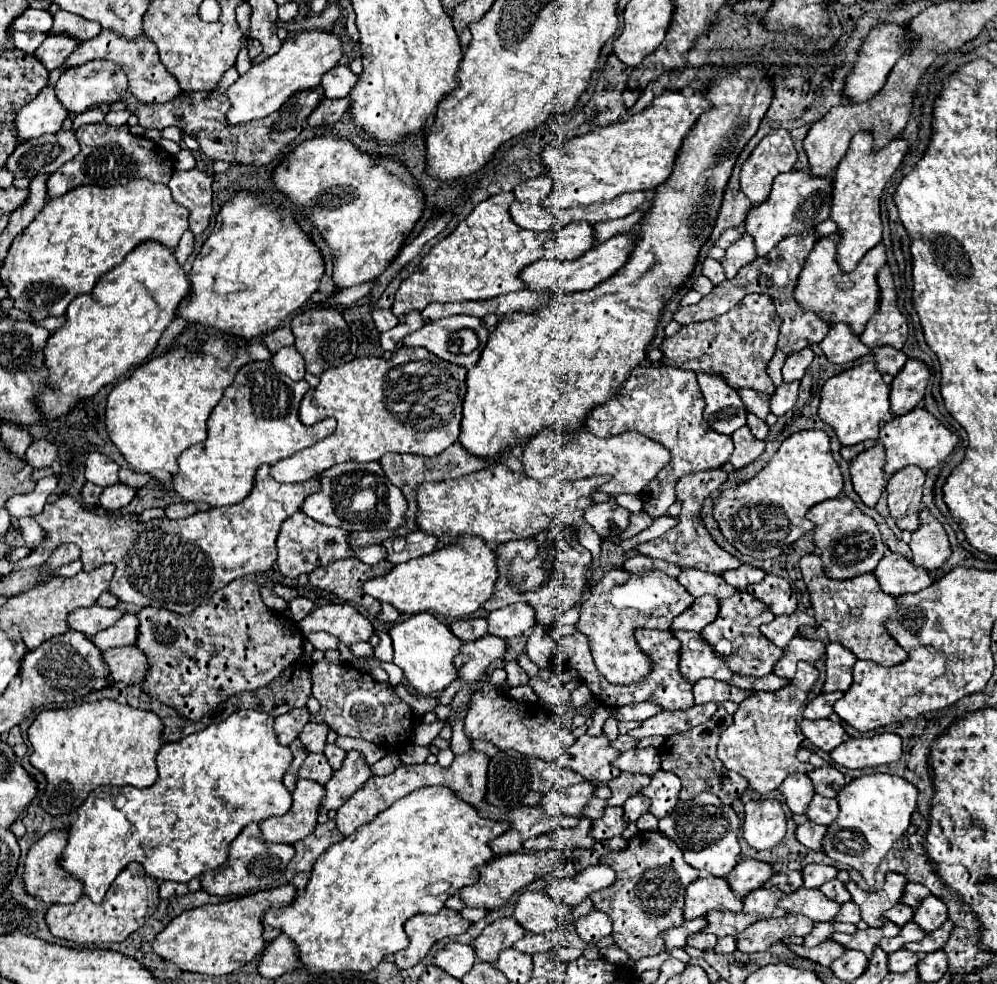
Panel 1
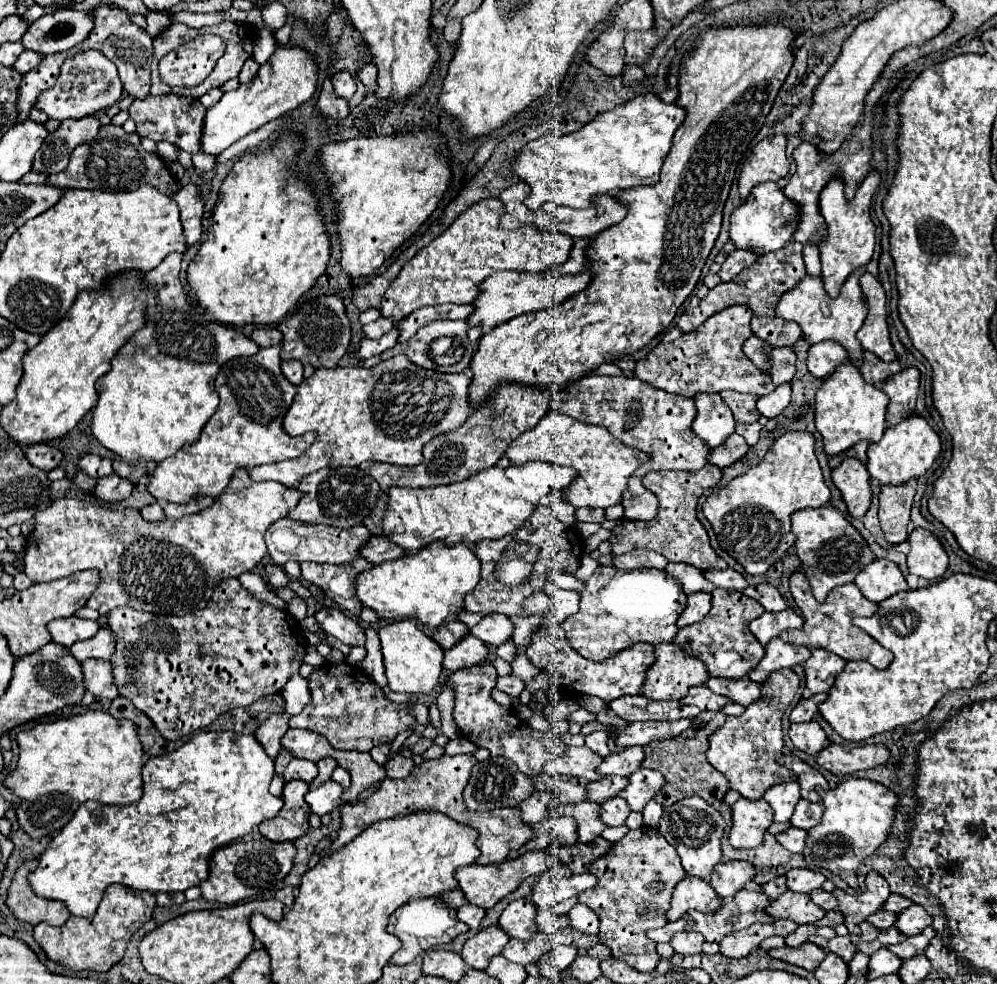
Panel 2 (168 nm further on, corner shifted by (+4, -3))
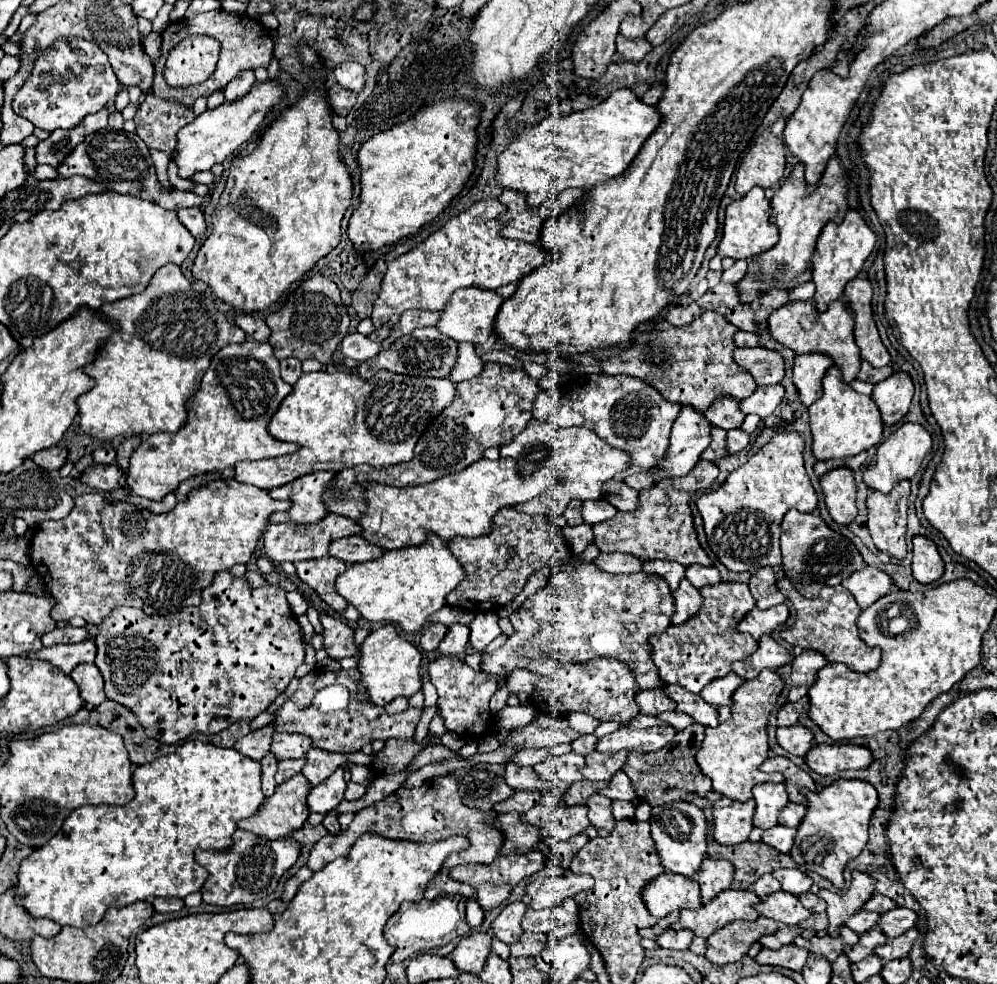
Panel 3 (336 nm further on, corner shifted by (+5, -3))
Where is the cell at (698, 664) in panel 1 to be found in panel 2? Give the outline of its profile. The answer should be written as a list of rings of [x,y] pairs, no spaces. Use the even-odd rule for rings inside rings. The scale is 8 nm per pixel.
[[[659,644],[655,648],[657,660],[651,666],[643,684],[643,696],[657,696],[657,700],[681,700],[687,688],[705,684],[709,672],[699,658],[691,658],[677,644]]]

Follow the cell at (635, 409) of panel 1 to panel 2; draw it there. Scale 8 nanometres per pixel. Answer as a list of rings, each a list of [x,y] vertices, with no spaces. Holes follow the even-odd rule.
[[[589,374],[587,378],[577,380],[575,384],[557,390],[551,400],[551,410],[567,414],[579,422],[605,426],[615,438],[623,444],[643,450],[651,456],[647,464],[643,464],[629,480],[629,488],[623,494],[623,508],[627,520],[653,520],[659,510],[659,500],[651,490],[643,488],[643,476],[651,470],[687,470],[697,472],[707,464],[707,456],[711,448],[703,444],[691,432],[691,420],[695,420],[695,402],[683,396],[675,396],[663,392],[639,378],[627,376],[599,376]]]

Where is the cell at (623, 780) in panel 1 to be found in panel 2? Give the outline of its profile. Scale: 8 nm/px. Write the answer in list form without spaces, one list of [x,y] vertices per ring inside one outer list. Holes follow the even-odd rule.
[[[605,776],[597,782],[587,784],[587,800],[603,804],[603,800],[609,800],[611,796],[617,796],[621,790],[625,790],[629,784],[629,778],[621,776]]]

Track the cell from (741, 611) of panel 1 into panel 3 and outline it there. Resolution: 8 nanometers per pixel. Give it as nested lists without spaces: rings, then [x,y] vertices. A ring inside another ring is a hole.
[[[718,582],[714,586],[700,588],[700,594],[704,602],[702,608],[694,614],[694,618],[678,626],[670,624],[660,636],[650,636],[650,660],[656,664],[662,682],[678,684],[694,694],[698,694],[708,682],[726,676],[732,662],[748,658],[754,648],[758,648],[758,642],[752,636],[736,630],[744,614],[756,606],[748,584]]]

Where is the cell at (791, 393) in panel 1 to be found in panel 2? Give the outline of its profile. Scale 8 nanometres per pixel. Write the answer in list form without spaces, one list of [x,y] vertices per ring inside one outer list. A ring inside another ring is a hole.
[[[781,384],[771,394],[761,396],[757,400],[757,410],[767,418],[775,418],[787,408],[789,400],[791,400],[791,384]]]

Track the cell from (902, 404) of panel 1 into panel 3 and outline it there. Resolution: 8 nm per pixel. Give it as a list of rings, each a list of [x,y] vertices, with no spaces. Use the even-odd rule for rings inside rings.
[[[894,372],[890,378],[874,386],[870,398],[880,408],[882,422],[892,426],[906,416],[912,402],[912,394],[914,394],[914,384],[910,376],[906,372]]]

